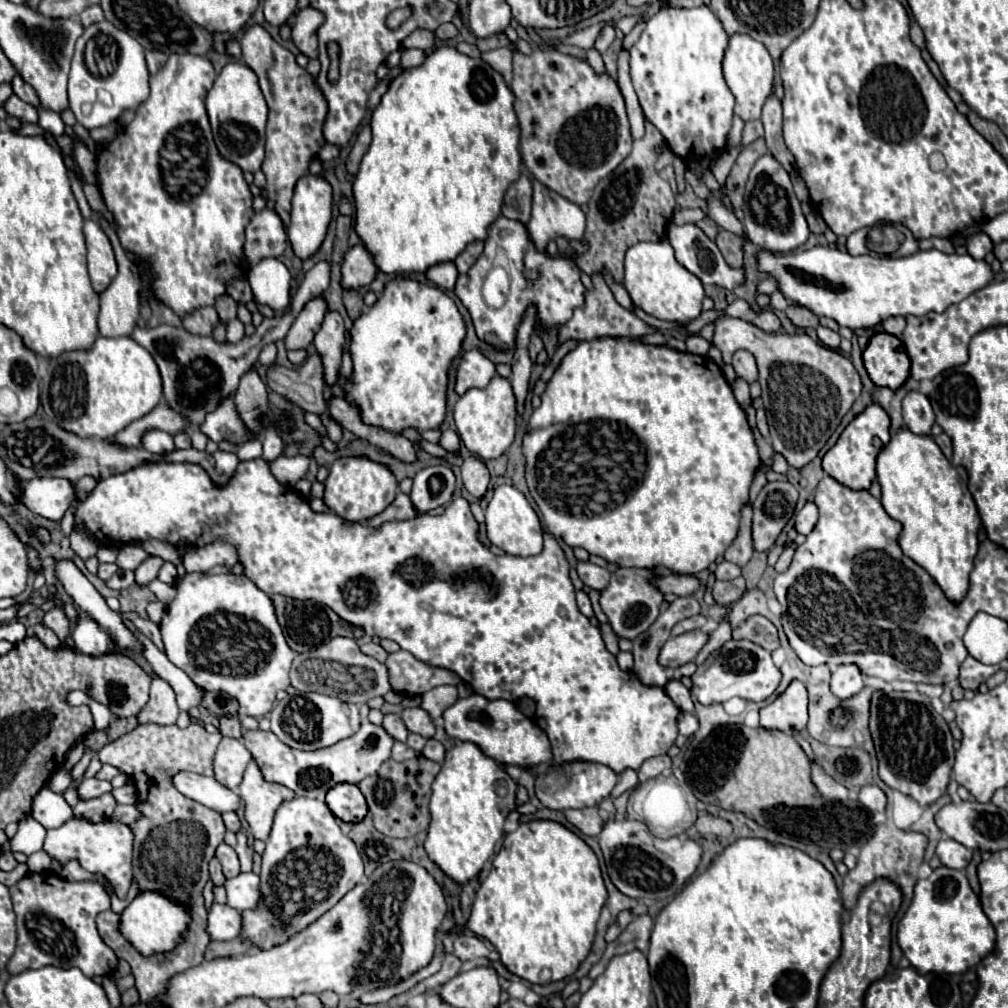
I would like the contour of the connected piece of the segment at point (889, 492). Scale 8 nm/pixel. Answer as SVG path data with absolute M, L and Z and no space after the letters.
M899 427L899 431L877 455L877 481L881 485L881 503L887 515L903 525L899 537L903 553L927 569L927 573L941 585L945 595L959 603L969 587L969 573L973 569L973 559L979 545L977 531L981 525L975 501L967 489L967 471L963 467L953 467L931 435L915 435L907 427Z

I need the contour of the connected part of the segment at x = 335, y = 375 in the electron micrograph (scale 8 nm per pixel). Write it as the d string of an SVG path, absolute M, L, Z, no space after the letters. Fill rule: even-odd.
M329 311L325 315L325 321L315 335L315 349L321 355L323 367L325 367L325 383L331 387L339 379L339 369L341 369L341 355L343 349L347 347L347 337L345 337L345 327L343 319L339 313Z

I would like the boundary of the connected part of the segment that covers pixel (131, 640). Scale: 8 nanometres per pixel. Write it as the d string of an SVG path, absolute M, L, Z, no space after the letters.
M57 561L57 577L61 581L61 585L67 589L67 593L73 597L75 605L87 613L91 619L95 619L103 631L109 633L109 637L121 647L135 647L139 649L139 645L135 643L135 637L131 635L131 631L123 625L121 615L111 611L103 599L103 595L87 581L87 577L77 569L77 565L73 561Z

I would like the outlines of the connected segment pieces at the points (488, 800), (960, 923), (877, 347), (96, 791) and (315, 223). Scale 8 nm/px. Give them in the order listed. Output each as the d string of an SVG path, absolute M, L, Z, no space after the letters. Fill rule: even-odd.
M457 743L453 749L449 749L445 753L445 763L443 763L439 775L435 777L431 789L433 789L431 807L429 807L431 823L429 823L429 829L427 829L425 851L427 851L429 859L447 877L451 877L459 885L465 885L467 881L477 877L477 873L483 869L485 861L491 859L491 855L495 851L495 845L497 845L497 839L503 837L503 821L515 809L517 783L505 773L503 765L499 765L497 761L485 757L477 745ZM499 781L505 783L505 793L495 791L495 783L499 783Z
M937 867L927 879L919 879L915 885L913 901L905 915L901 917L897 925L897 943L903 951L903 955L909 959L909 963L925 973L965 973L969 967L975 967L985 955L989 955L995 947L995 929L989 923L987 915L983 913L977 895L969 887L969 881L963 871L949 869L949 867Z
M885 331L875 333L869 339L863 351L863 363L871 381L889 389L899 389L907 381L911 367L901 339Z
M91 777L91 779L83 779L77 787L77 795L81 801L89 801L89 799L95 799L95 797L101 797L103 793L109 793L111 791L111 783L109 781L101 781L97 777Z
M307 173L297 181L297 187L295 187L295 193L293 193L291 221L289 221L289 227L287 227L287 235L289 235L289 241L291 241L297 257L309 259L321 247L321 243L327 235L329 221L331 221L331 205L333 205L331 185L325 181L323 175Z

